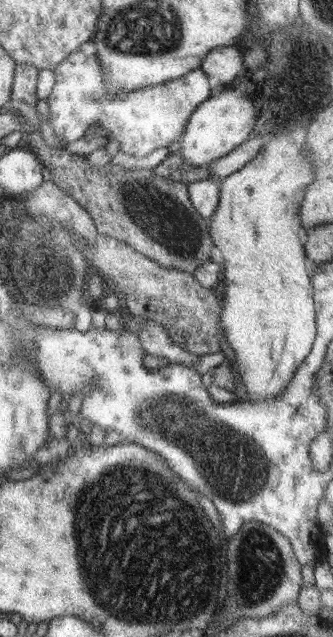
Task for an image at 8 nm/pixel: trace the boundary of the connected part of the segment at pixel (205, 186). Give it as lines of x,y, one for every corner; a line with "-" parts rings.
207,178
205,180
195,180
188,183
189,198
197,212
203,218
210,219
220,201
221,180

